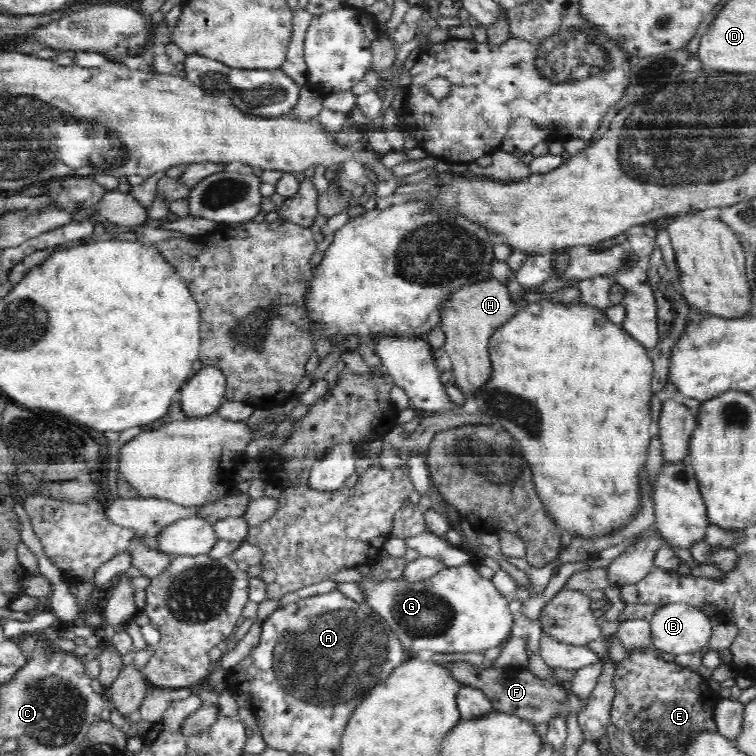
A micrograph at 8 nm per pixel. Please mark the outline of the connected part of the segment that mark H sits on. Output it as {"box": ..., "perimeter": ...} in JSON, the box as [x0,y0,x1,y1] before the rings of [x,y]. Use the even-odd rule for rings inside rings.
{"box":[438,278,518,398],"perimeter":[[[492,278],[479,284],[466,285],[456,292],[450,304],[442,306],[442,322],[438,325],[444,332],[443,349],[448,353],[453,364],[453,382],[460,387],[460,392],[468,398],[478,396],[484,386],[490,382],[492,365],[489,342],[491,337],[504,323],[518,314],[517,305],[511,301],[510,292],[504,283]]]}

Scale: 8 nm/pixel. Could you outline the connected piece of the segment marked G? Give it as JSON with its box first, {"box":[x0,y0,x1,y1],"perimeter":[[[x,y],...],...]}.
{"box":[362,564,514,654],"perimeter":[[[464,564],[460,567],[444,568],[435,576],[416,582],[408,580],[364,580],[362,582],[366,604],[372,606],[381,618],[386,621],[392,632],[399,636],[405,649],[415,652],[432,650],[442,654],[452,652],[481,652],[487,648],[502,646],[513,632],[514,619],[506,598],[495,588],[492,580],[480,576],[475,564]]]}

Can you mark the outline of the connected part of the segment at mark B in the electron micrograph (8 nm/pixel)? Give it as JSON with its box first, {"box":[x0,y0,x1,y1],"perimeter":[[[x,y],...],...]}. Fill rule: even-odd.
{"box":[651,603,711,654],"perimeter":[[[668,603],[651,617],[651,641],[657,650],[690,654],[710,642],[711,619],[695,606]]]}

